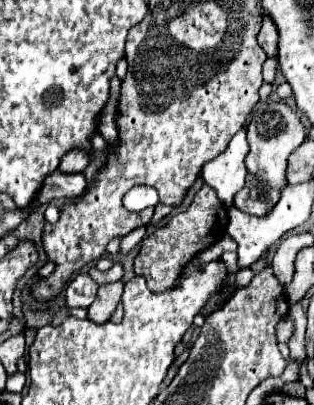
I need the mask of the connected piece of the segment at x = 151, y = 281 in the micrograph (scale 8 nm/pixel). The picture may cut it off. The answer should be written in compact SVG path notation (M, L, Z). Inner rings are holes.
M202 184L202 188L196 192L192 204L186 210L172 214L162 228L144 238L140 252L134 260L134 272L146 278L146 284L152 292L170 290L174 286L174 280L180 276L180 270L186 266L186 262L204 248L208 248L210 244L214 244L216 240L220 240L220 236L226 232L226 226L228 226L226 208L222 208L220 200L216 200L214 188Z

